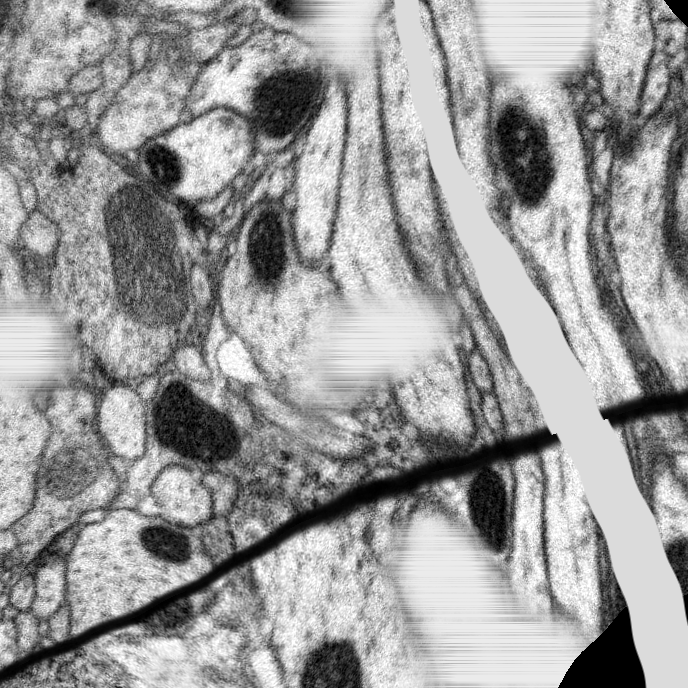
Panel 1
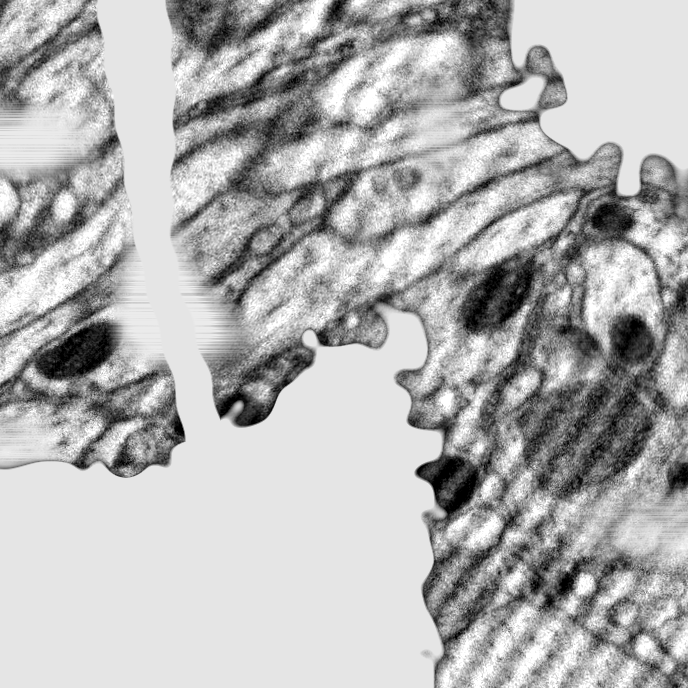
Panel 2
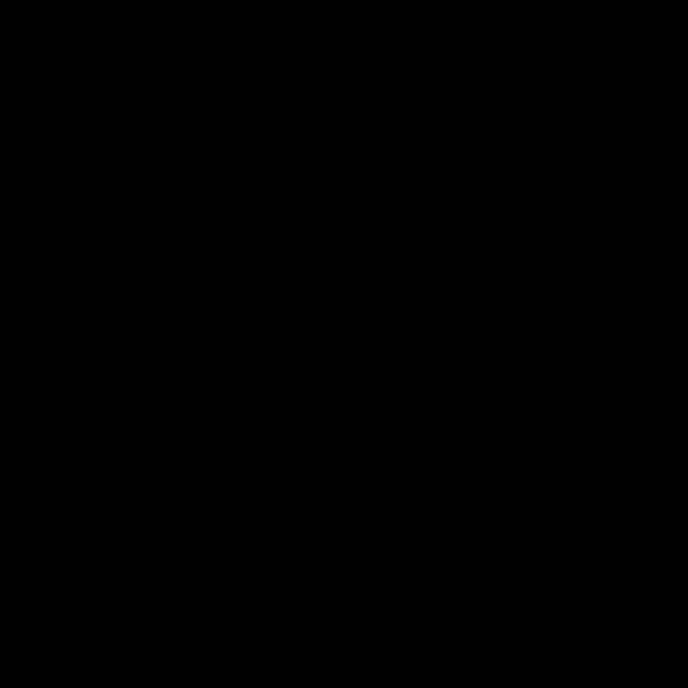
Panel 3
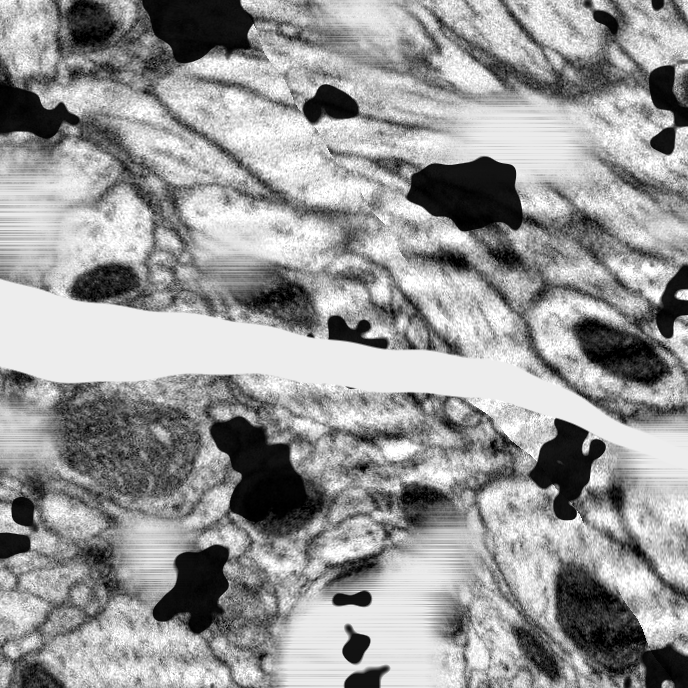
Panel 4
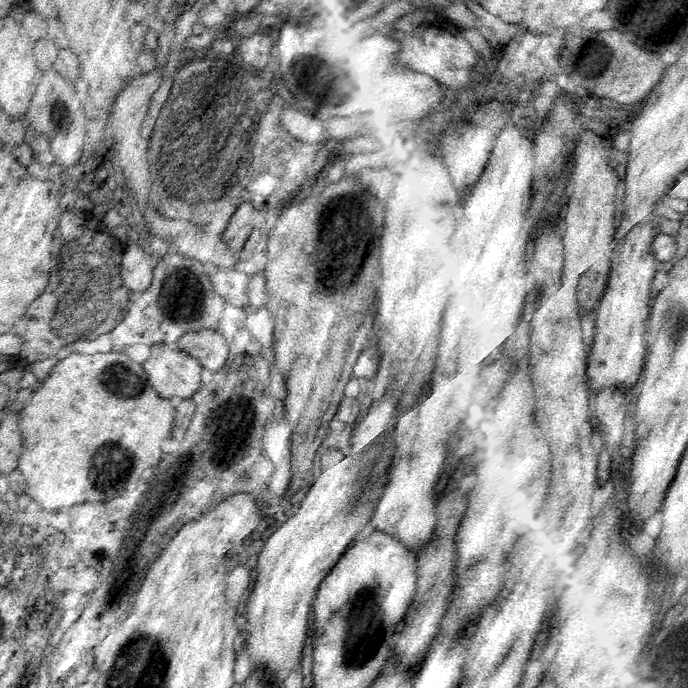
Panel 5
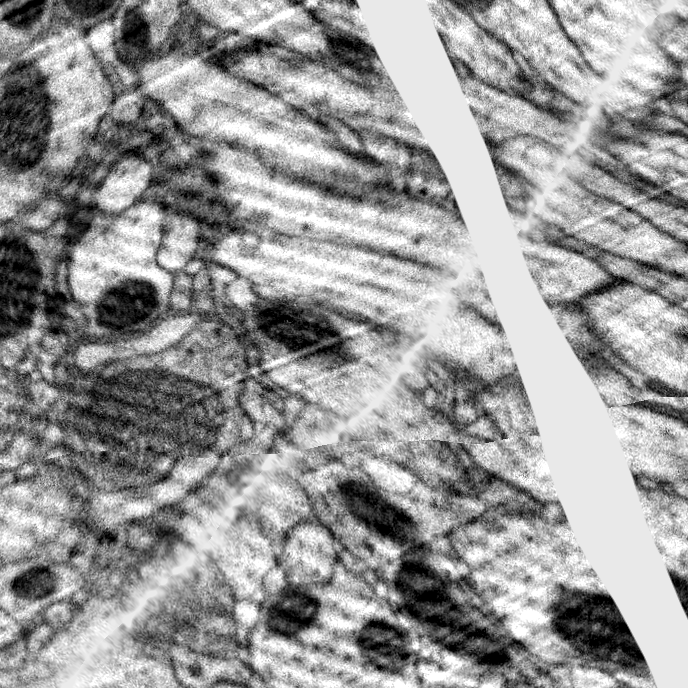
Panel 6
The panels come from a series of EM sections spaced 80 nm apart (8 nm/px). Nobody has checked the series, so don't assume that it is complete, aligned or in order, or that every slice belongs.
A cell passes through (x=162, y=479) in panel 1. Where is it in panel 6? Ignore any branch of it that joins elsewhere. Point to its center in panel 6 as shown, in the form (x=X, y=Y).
(x=309, y=558)

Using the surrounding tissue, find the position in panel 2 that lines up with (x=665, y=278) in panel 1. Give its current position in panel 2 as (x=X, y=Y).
(x=239, y=36)

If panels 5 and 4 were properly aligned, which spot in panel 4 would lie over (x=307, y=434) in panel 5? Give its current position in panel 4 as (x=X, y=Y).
(x=440, y=433)

